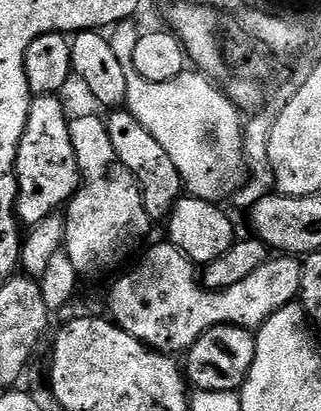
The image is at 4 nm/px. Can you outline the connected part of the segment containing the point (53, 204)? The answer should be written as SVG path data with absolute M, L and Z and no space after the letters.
M38 94L29 104L27 124L17 153L17 217L25 228L32 228L47 220L47 216L58 213L73 201L81 186L81 169L69 131L71 118L65 115L61 100L55 94Z

